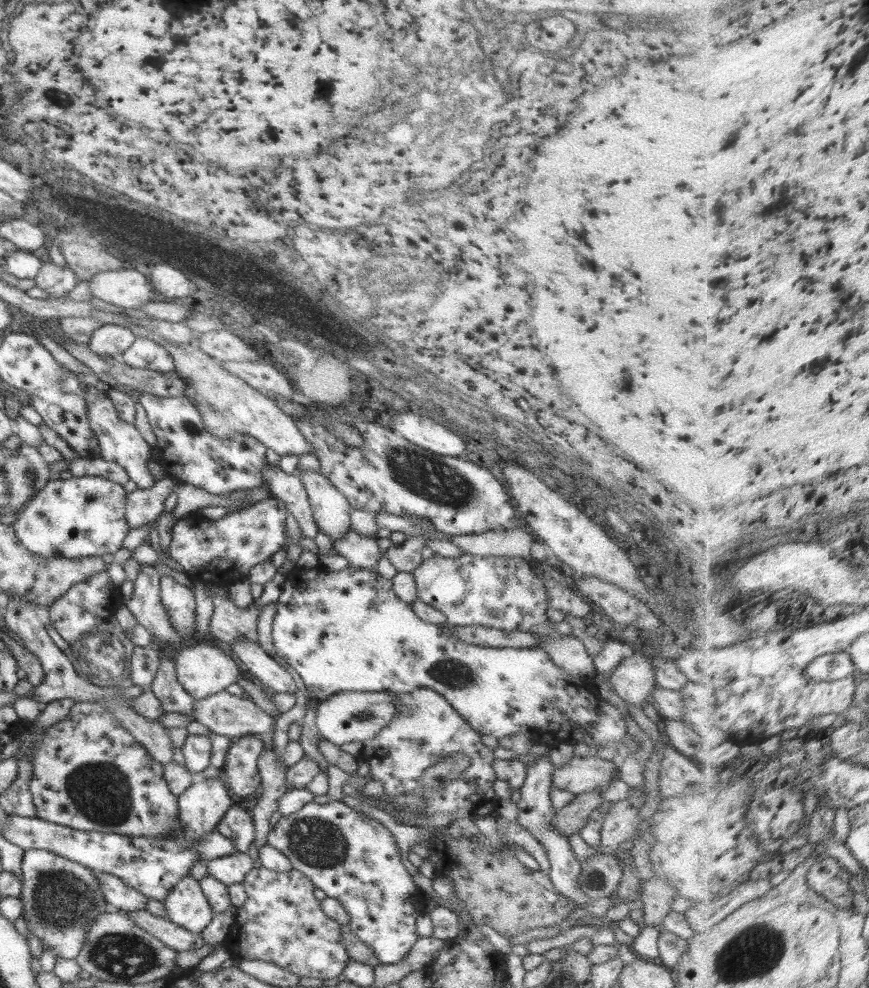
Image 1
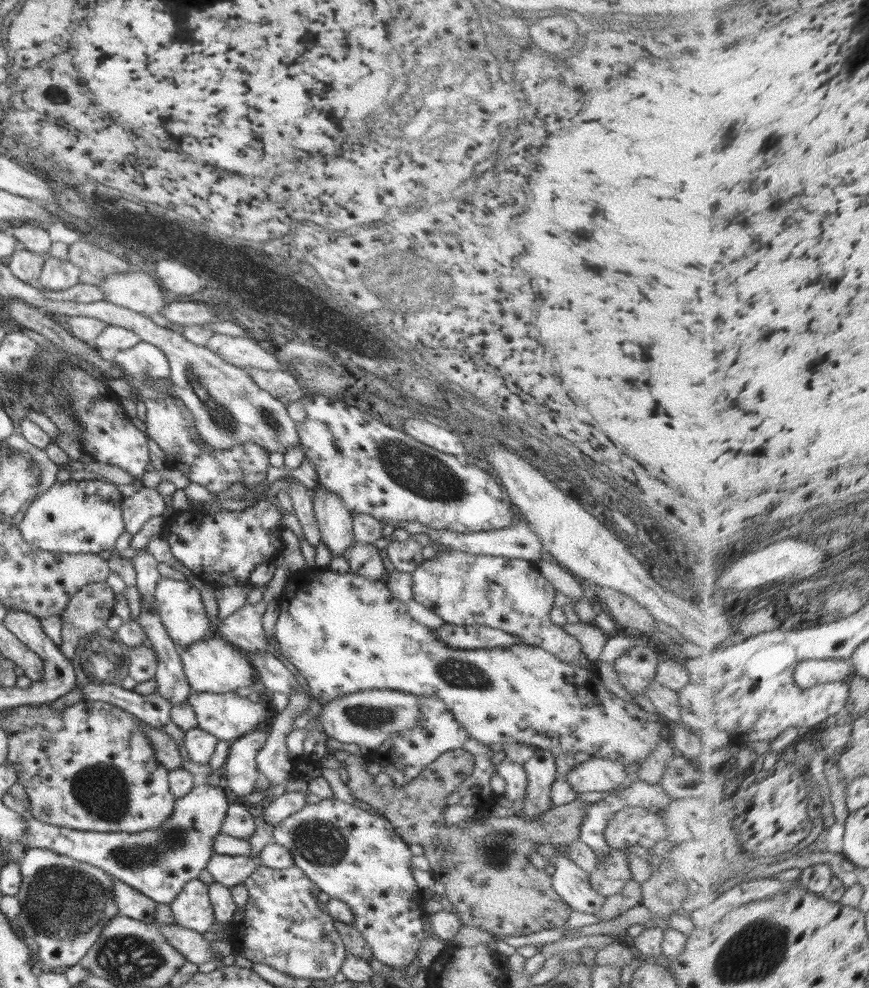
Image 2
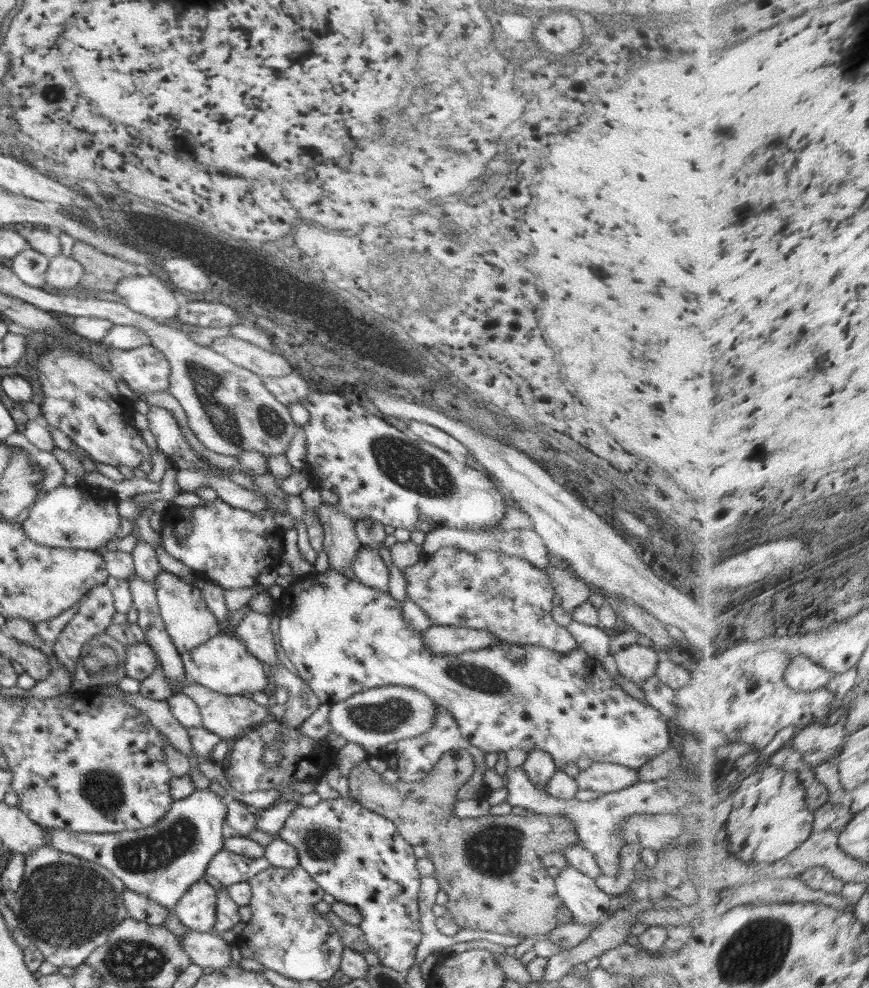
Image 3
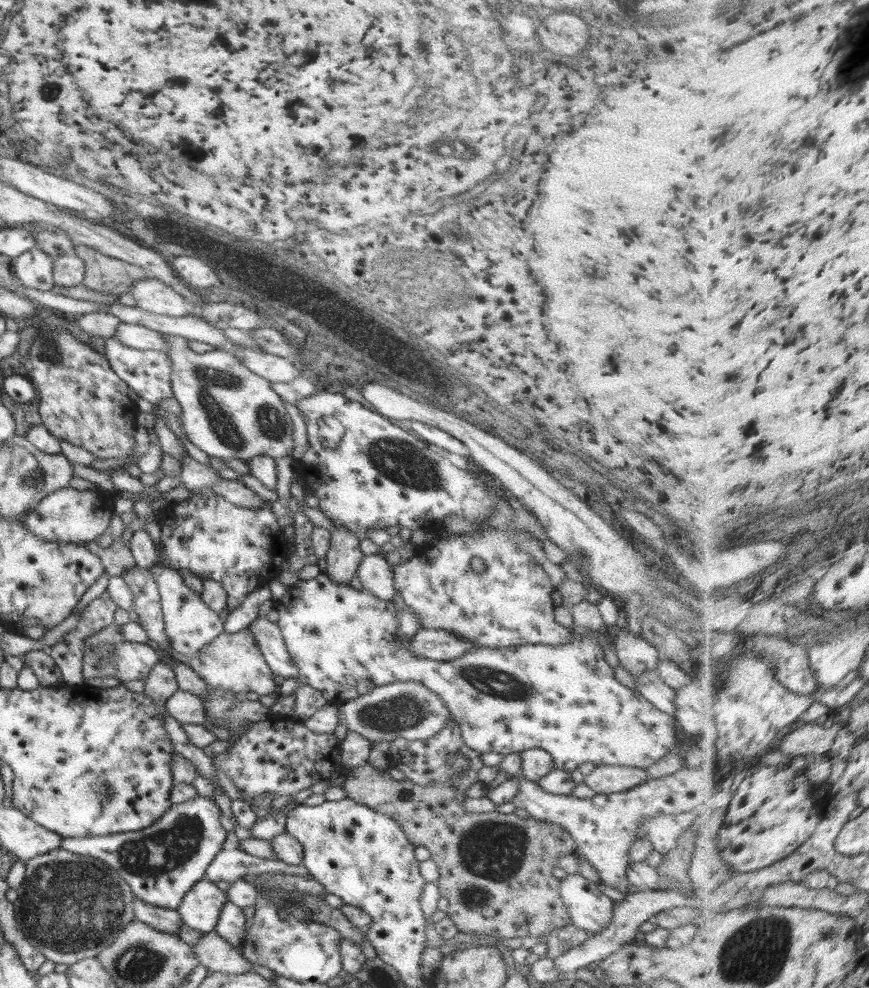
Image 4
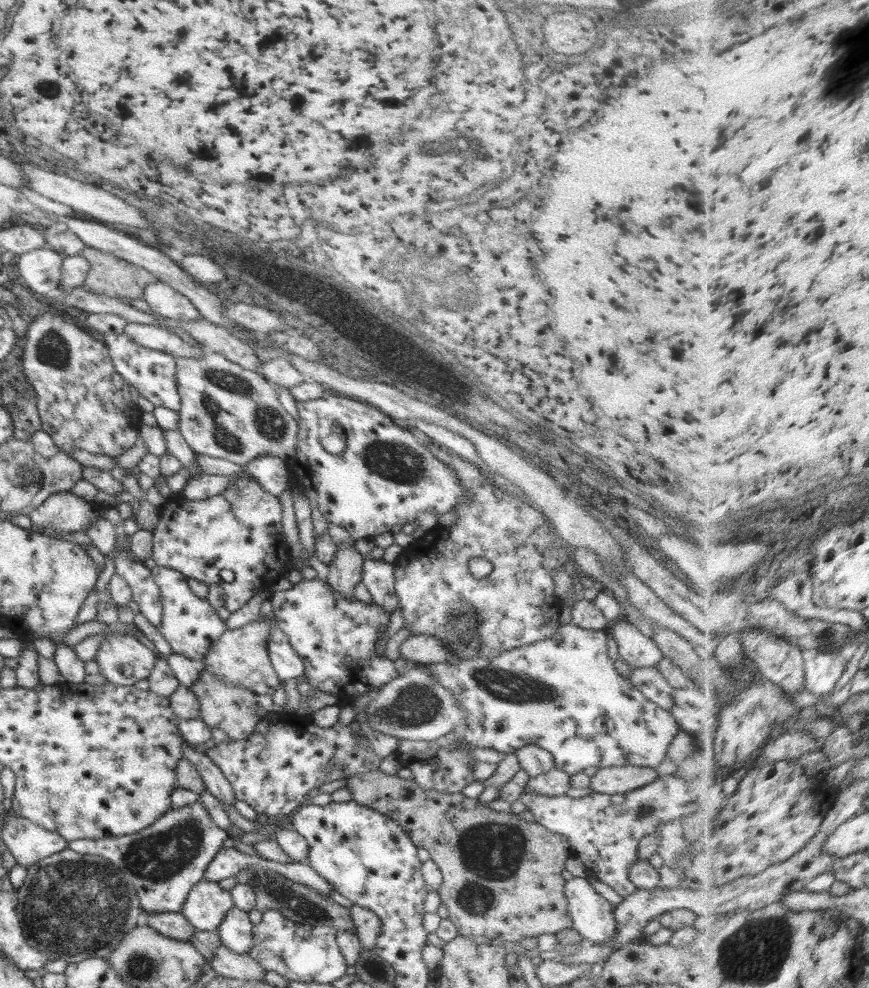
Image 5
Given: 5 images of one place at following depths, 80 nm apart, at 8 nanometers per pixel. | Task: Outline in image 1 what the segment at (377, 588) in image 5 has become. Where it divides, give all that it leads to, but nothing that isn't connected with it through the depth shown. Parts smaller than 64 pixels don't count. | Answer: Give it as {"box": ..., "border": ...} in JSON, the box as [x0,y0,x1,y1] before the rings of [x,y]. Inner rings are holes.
{"box":[333,530,384,570],"border":[[[353,530],[333,543],[334,553],[344,556],[349,560],[349,566],[363,568],[364,570],[377,570],[377,562],[384,555],[383,550],[378,547],[374,537],[366,537],[356,534]]]}

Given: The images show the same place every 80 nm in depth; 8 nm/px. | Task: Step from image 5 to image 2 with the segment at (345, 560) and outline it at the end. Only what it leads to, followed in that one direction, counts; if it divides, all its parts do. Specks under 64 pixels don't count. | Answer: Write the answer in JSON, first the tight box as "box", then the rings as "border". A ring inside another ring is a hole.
{"box":[313,485,355,556],"border":[[[318,485],[313,502],[314,514],[321,540],[332,555],[343,556],[349,550],[355,537],[352,530],[352,513],[337,494]]]}

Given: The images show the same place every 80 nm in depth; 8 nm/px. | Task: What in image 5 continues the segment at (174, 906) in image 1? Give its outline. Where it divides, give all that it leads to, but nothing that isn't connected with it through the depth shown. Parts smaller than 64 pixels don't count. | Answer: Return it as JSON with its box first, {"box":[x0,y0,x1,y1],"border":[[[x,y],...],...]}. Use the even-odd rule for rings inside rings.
{"box":[180,879,234,932],"border":[[[202,879],[188,893],[180,913],[195,930],[216,932],[234,905],[230,891],[222,889],[217,882]]]}

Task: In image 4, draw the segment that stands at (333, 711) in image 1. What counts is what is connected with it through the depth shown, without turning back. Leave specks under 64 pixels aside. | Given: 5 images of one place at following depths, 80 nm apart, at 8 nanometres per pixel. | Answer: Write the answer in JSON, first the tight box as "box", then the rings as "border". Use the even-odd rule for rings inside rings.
{"box":[336,681,450,746],"border":[[[418,681],[388,683],[373,688],[370,693],[338,706],[336,716],[338,724],[345,725],[347,732],[360,734],[371,746],[382,741],[392,742],[396,738],[428,740],[446,727],[450,717],[442,699]]]}

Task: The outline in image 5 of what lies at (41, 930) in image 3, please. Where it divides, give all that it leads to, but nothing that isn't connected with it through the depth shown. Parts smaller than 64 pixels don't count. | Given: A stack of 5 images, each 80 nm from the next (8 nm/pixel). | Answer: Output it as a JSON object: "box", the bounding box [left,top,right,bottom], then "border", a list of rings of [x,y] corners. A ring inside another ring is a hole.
{"box":[17,848,141,963],"border":[[[66,848],[29,866],[27,875],[26,882],[17,889],[21,927],[27,943],[45,954],[49,961],[62,959],[68,963],[77,963],[88,958],[104,959],[120,944],[127,932],[141,922],[141,906],[137,894],[120,870],[105,858],[84,858],[84,854]]]}

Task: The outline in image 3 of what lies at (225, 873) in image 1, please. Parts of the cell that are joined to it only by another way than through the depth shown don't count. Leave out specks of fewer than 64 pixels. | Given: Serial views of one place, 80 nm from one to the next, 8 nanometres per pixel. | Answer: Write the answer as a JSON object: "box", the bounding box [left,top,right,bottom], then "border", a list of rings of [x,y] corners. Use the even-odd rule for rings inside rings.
{"box":[206,850,270,887],"border":[[[222,850],[208,863],[206,872],[224,887],[229,887],[239,882],[247,882],[249,878],[270,866],[270,862],[264,857],[252,858]]]}

